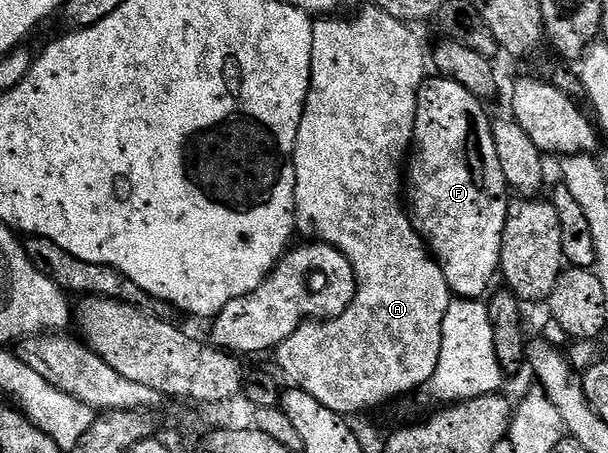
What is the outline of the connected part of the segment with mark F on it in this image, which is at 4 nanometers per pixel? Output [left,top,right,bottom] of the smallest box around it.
[406,77,510,300]

